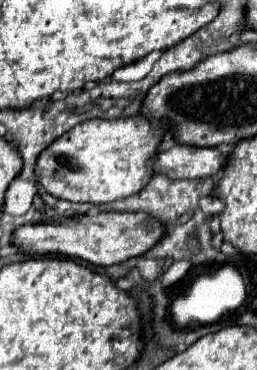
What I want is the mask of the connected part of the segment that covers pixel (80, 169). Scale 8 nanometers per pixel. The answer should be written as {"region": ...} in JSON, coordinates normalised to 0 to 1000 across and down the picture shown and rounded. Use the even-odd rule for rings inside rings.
{"region":[[[560,314],[335,324],[265,351],[156,416],[140,481],[179,519],[272,546],[420,551],[498,535],[599,481],[591,432],[654,351],[654,335],[607,335]]]}

